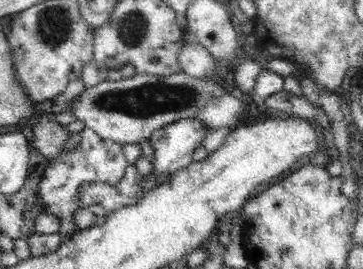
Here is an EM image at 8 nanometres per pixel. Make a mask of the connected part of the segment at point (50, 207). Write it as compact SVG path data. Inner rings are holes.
M85 126L81 131L80 146L66 154L62 154L52 163L48 163L44 177L39 182L38 190L36 190L40 209L42 209L42 212L56 215L61 220L61 227L59 228L58 233L64 238L71 237L74 233L78 232L78 230L81 230L73 221L74 212L80 207L88 207L79 204L79 186L84 183L101 182L115 187L116 184L120 182L120 179L124 177L128 166L129 163L124 157L123 145L111 141L110 139L103 139L96 135L94 129Z

